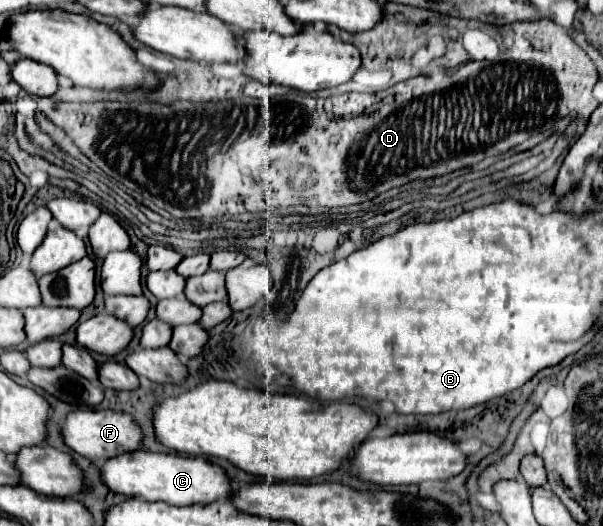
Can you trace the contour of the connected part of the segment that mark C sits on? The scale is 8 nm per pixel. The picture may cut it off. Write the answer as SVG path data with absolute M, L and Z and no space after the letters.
M144 450L114 456L98 466L102 482L116 494L136 496L144 500L162 500L178 506L208 504L218 498L230 496L228 478L222 468L206 462L204 458L184 458L176 454L154 454Z

